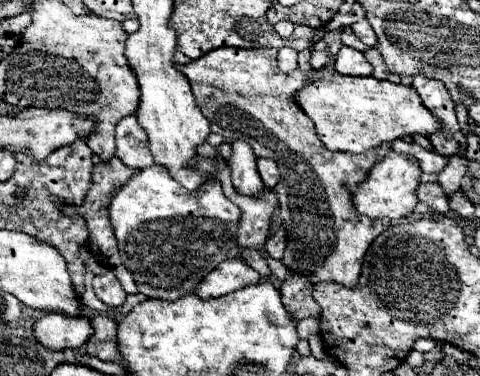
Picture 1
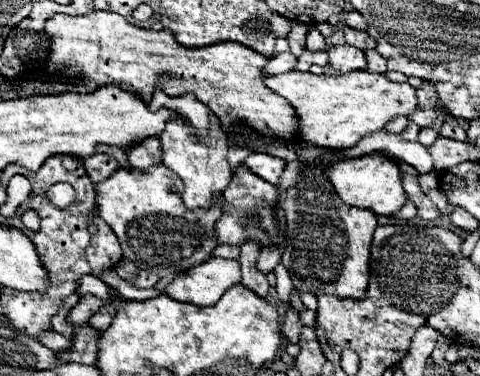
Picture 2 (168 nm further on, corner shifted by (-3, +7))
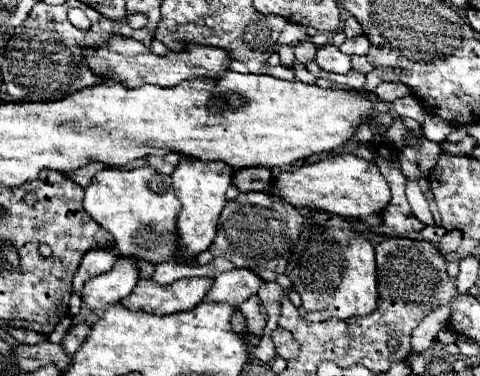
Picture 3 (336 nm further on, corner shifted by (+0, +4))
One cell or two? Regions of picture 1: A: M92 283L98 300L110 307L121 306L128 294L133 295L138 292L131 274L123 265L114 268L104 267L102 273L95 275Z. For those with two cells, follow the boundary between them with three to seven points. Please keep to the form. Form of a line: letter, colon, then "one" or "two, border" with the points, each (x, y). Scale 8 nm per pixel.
A: two, border (114, 268), (114, 275), (128, 293)

